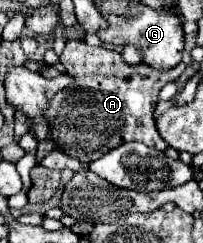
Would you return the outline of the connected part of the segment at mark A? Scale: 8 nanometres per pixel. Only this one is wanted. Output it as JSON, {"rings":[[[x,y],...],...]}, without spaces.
{"rings":[[[68,41],[60,55],[60,63],[74,79],[74,85],[60,91],[48,107],[50,131],[60,151],[90,163],[124,141],[142,141],[160,151],[168,149],[168,143],[164,143],[156,131],[152,113],[160,89],[182,75],[184,63],[172,71],[156,71],[144,63],[130,67],[120,53],[108,51],[106,47],[90,47],[84,41]]]}

